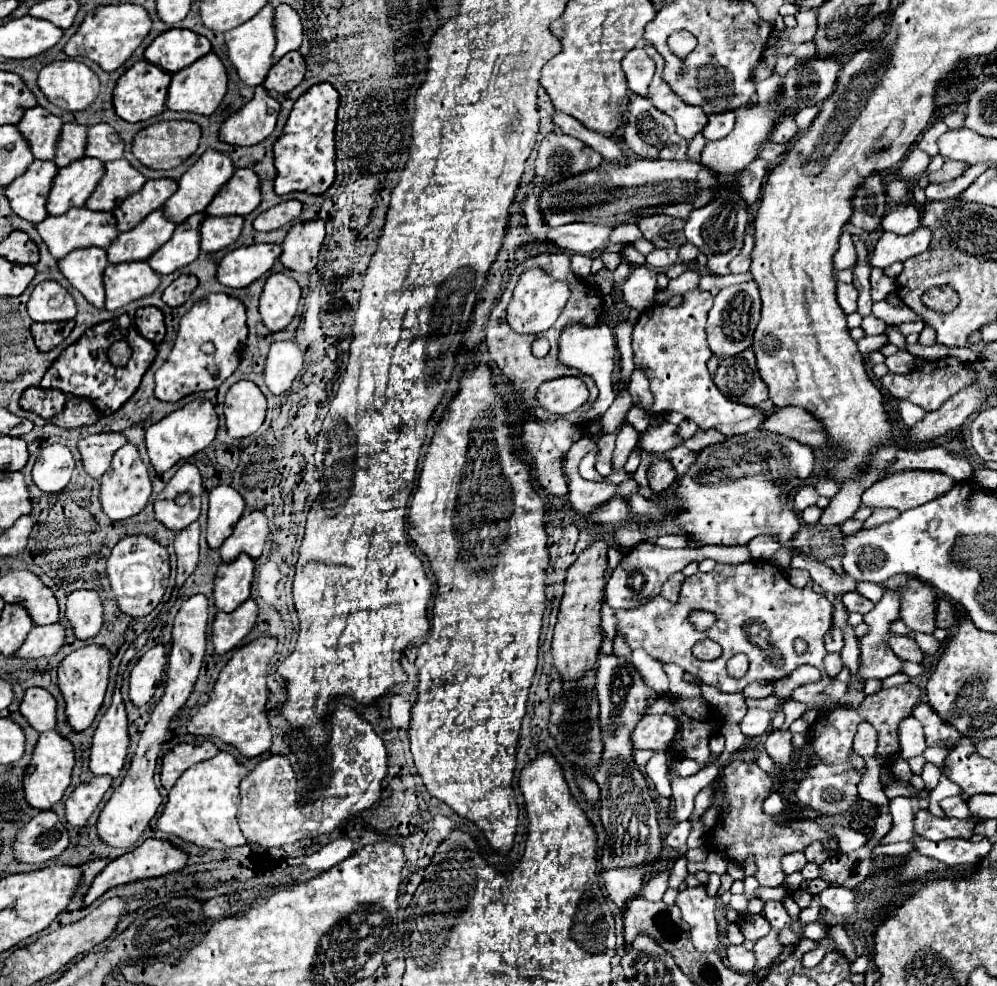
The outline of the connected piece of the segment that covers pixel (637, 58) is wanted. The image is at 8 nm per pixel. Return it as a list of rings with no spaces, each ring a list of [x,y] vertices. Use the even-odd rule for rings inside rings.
[[[634,48],[622,60],[622,70],[628,78],[628,86],[638,96],[648,96],[648,86],[656,72],[654,60],[646,54],[644,48]]]

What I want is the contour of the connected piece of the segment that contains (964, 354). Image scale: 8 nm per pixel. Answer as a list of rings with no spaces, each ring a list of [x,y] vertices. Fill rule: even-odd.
[[[948,347],[949,356],[963,362],[974,362],[981,357],[981,353],[974,353],[970,348]]]

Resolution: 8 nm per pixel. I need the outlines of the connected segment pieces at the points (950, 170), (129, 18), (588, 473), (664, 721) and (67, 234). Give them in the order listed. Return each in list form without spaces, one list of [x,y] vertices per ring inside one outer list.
[[[946,160],[944,168],[940,168],[938,172],[930,174],[930,182],[944,182],[944,180],[952,180],[962,176],[968,170],[968,164],[958,162],[958,160]]]
[[[136,4],[98,6],[96,10],[88,12],[84,16],[84,22],[76,30],[76,34],[68,40],[68,44],[64,46],[64,52],[72,58],[84,56],[84,58],[96,62],[104,72],[114,72],[134,54],[134,50],[148,36],[150,28],[152,28],[150,16],[142,6],[136,6]]]
[[[594,446],[594,448],[582,458],[582,462],[580,462],[580,474],[582,474],[582,478],[586,478],[586,480],[602,480],[600,474],[596,474],[596,470],[594,470],[596,454],[598,454],[598,446]]]
[[[642,716],[632,732],[634,750],[666,750],[677,732],[677,722],[670,716]]]
[[[72,208],[62,216],[46,216],[40,224],[34,224],[34,228],[38,230],[44,244],[48,246],[48,252],[56,260],[64,258],[68,252],[72,252],[76,248],[88,248],[88,246],[106,248],[118,236],[116,220],[112,218],[110,212],[94,212],[94,210],[88,210],[88,208]]]

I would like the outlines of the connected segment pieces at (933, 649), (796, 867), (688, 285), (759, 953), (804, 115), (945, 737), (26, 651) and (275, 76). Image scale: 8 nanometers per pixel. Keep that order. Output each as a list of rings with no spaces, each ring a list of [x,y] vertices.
[[[914,634],[914,638],[916,638],[916,642],[918,642],[918,646],[926,652],[926,654],[936,654],[938,652],[938,648],[940,648],[940,642],[934,638],[934,636],[930,636],[930,634]]]
[[[794,852],[794,854],[786,854],[782,858],[782,870],[786,874],[792,874],[792,872],[800,872],[804,866],[806,866],[806,856],[802,852]]]
[[[694,270],[685,271],[682,276],[678,276],[676,280],[670,280],[666,286],[666,292],[658,292],[656,296],[656,304],[668,304],[668,300],[672,296],[682,296],[690,290],[696,290],[700,282],[700,274]]]
[[[772,930],[772,934],[768,934],[768,938],[760,938],[754,946],[754,954],[756,954],[756,970],[768,968],[780,954],[782,954],[782,944],[778,942],[778,932]]]
[[[808,106],[808,108],[802,108],[802,110],[798,112],[796,122],[798,122],[800,132],[804,132],[804,130],[814,122],[814,118],[818,116],[818,112],[820,112],[820,106]]]
[[[920,702],[920,708],[914,710],[914,716],[924,726],[928,746],[944,746],[950,752],[960,744],[962,736],[952,726],[946,726],[944,722],[940,722],[940,718],[930,710],[930,706],[926,702]]]
[[[58,622],[48,626],[34,626],[14,656],[24,660],[46,658],[56,654],[62,648],[62,644],[64,644],[64,628]]]
[[[288,52],[284,58],[280,58],[280,62],[276,62],[270,68],[262,86],[266,90],[286,94],[302,82],[304,72],[306,72],[306,64],[304,64],[304,58],[300,56],[300,52]]]

